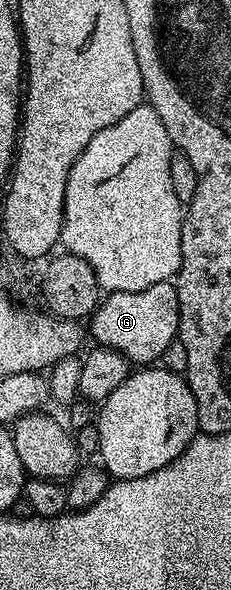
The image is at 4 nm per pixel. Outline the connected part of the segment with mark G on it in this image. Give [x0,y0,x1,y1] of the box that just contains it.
[90,282,180,364]

